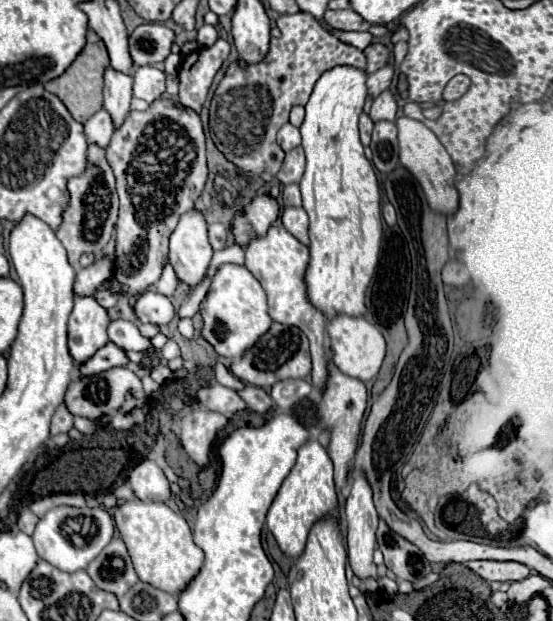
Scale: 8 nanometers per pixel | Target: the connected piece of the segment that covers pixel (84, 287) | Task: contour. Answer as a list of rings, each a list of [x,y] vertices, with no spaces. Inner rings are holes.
[[[104,256],[104,258],[98,258],[94,264],[80,268],[74,294],[92,294],[92,290],[102,286],[106,280],[110,280],[114,276],[112,262],[114,262],[114,256]]]

